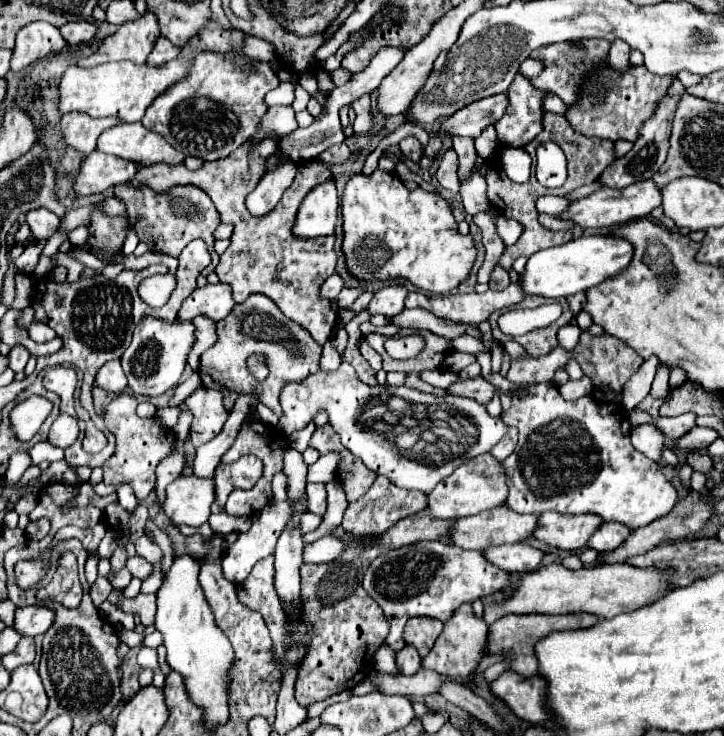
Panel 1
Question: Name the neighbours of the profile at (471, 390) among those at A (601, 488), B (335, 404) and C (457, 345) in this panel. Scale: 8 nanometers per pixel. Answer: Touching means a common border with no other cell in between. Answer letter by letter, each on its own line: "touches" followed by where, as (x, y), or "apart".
A: touches (487, 381)
B: touches (467, 397)
C: apart

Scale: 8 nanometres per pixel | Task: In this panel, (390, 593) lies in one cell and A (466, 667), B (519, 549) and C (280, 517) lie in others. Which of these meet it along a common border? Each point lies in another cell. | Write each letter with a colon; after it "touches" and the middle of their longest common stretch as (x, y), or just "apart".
A: touches (455, 610)
B: touches (493, 564)
C: apart

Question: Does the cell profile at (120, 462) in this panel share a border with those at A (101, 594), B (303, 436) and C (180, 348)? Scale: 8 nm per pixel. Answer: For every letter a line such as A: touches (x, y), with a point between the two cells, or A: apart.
A: apart
B: apart
C: touches (132, 393)

